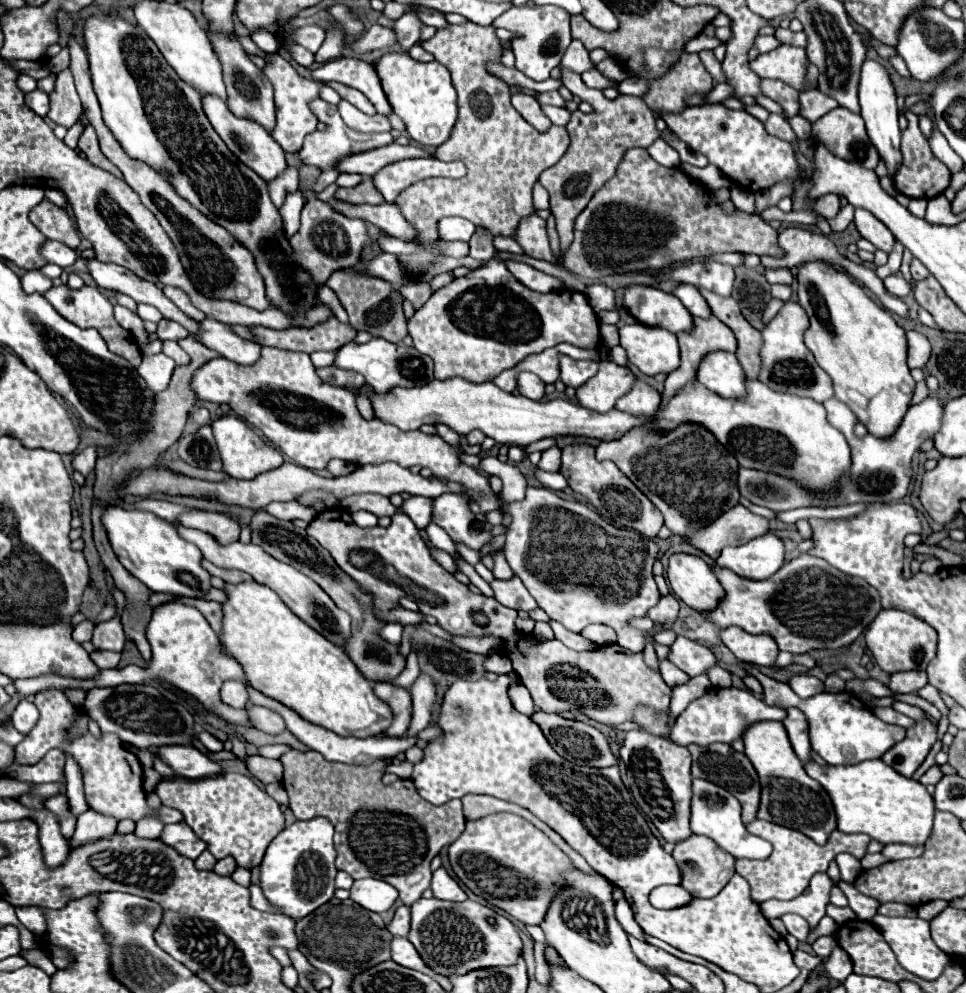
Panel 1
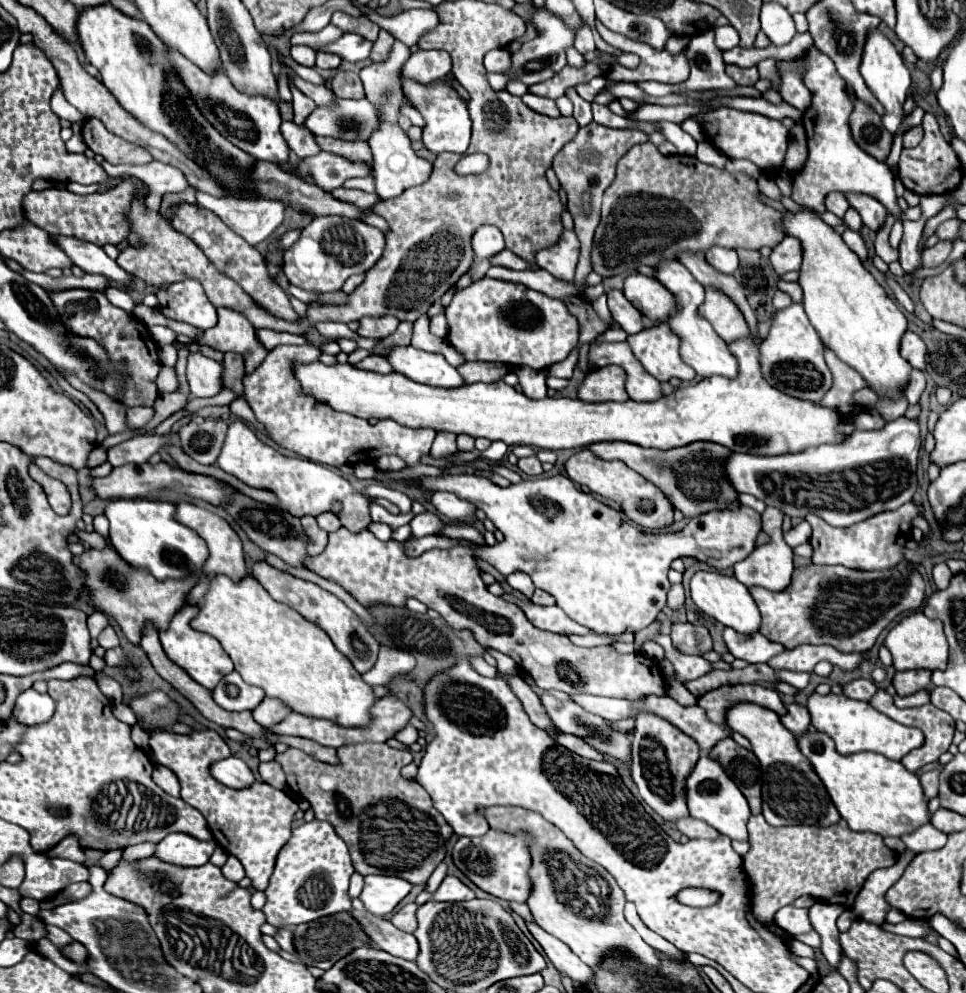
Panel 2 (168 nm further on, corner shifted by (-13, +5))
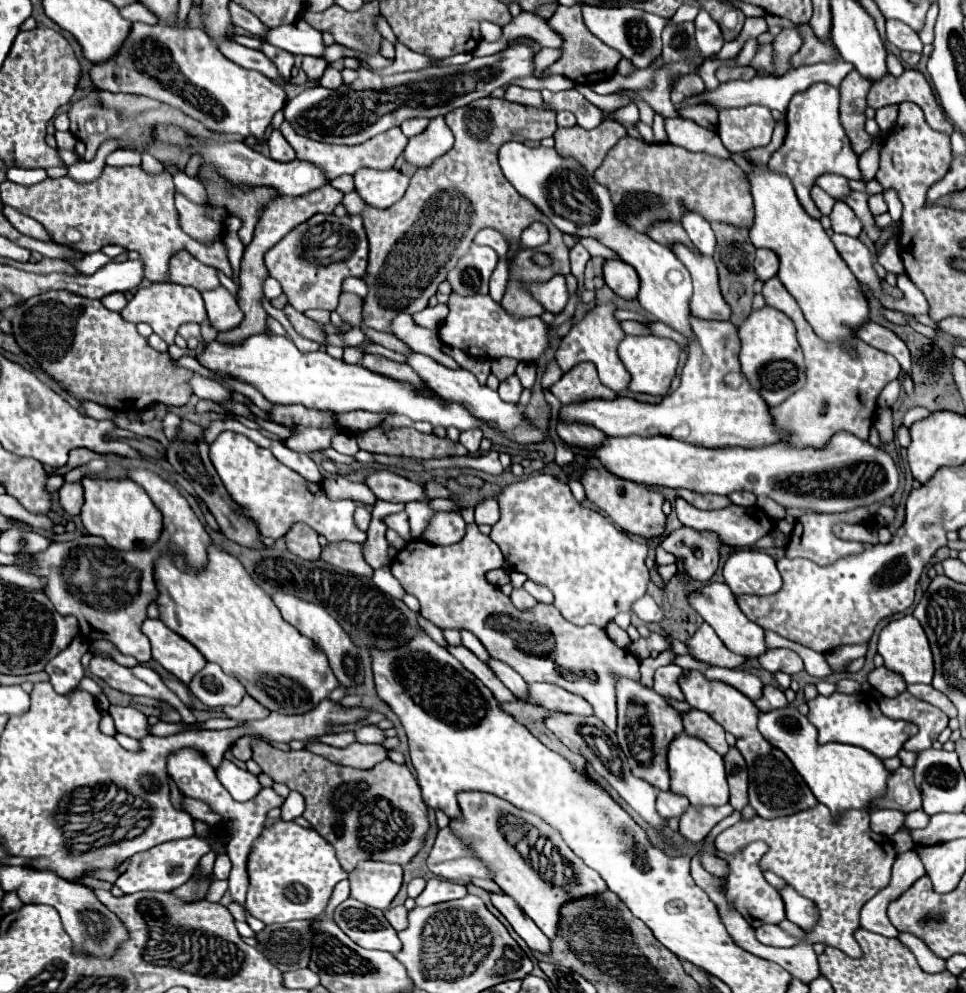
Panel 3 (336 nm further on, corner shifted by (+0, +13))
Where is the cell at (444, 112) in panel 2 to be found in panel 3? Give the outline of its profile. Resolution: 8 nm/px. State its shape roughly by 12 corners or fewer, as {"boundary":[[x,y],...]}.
{"boundary":[[444,117],[430,119],[408,141],[404,157],[416,167],[450,151],[454,135]]}

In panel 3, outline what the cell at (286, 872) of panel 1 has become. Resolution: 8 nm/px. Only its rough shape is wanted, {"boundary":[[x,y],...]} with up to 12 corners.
{"boundary":[[274,821],[248,857],[252,917],[314,919],[348,877],[312,827]]}

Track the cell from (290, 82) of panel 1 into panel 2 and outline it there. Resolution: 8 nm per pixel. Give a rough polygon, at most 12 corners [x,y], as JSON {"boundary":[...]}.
{"boundary":[[283,121],[281,135],[297,157],[313,157],[319,145],[313,133]]}

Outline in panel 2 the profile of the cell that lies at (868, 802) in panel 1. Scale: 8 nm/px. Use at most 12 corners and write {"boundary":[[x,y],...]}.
{"boundary":[[795,737],[851,831],[929,823],[919,777],[869,751]]}

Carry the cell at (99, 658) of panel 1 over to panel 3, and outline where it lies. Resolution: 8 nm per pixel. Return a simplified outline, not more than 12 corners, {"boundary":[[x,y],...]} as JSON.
{"boundary":[[96,655],[92,675],[118,691],[144,693],[170,703],[184,723],[192,711],[146,665],[124,667]]}

